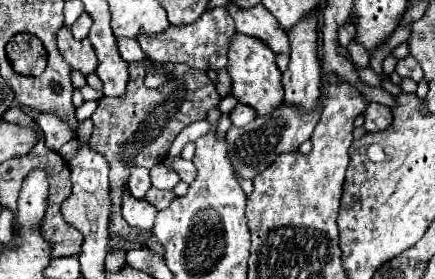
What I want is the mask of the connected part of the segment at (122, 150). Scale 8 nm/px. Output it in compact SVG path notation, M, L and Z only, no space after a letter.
M151 59L147 63L129 63L129 85L127 85L125 95L119 99L103 97L99 101L99 107L91 115L95 127L93 127L93 135L91 135L89 143L95 151L105 155L105 159L111 165L113 209L111 209L109 233L111 233L111 237L123 237L123 241L119 241L119 245L111 245L109 249L125 251L123 243L129 243L129 241L143 243L141 235L149 235L149 231L129 227L121 219L121 189L123 189L123 185L127 185L129 167L141 165L141 167L151 169L153 165L161 163L167 157L167 151L169 151L171 143L175 141L175 137L181 133L181 129L197 119L205 119L207 111L215 105L219 105L219 101L221 101L219 93L215 91L215 83L207 77L205 71L197 71L193 67L179 65L179 63L175 63L175 65L161 63L159 67L163 67L163 71L167 71L167 75L171 75L171 83L165 83L163 87L157 87L157 89L147 89L145 75L147 75L147 67L151 67L151 63L153 63Z

